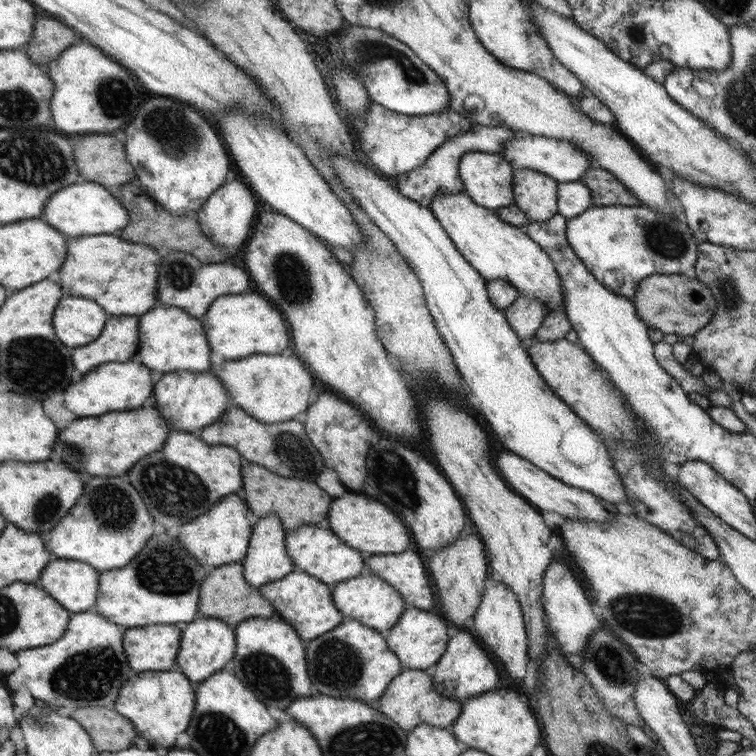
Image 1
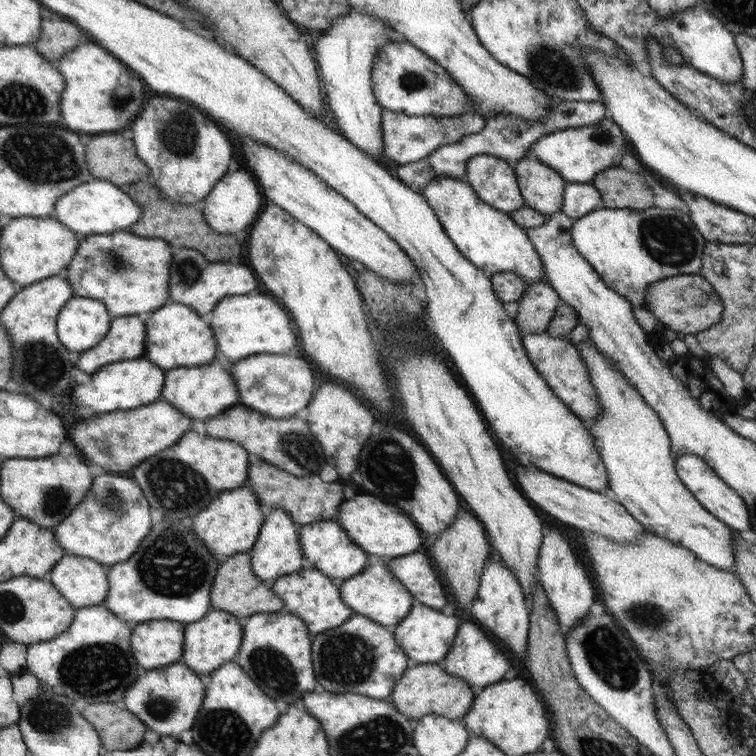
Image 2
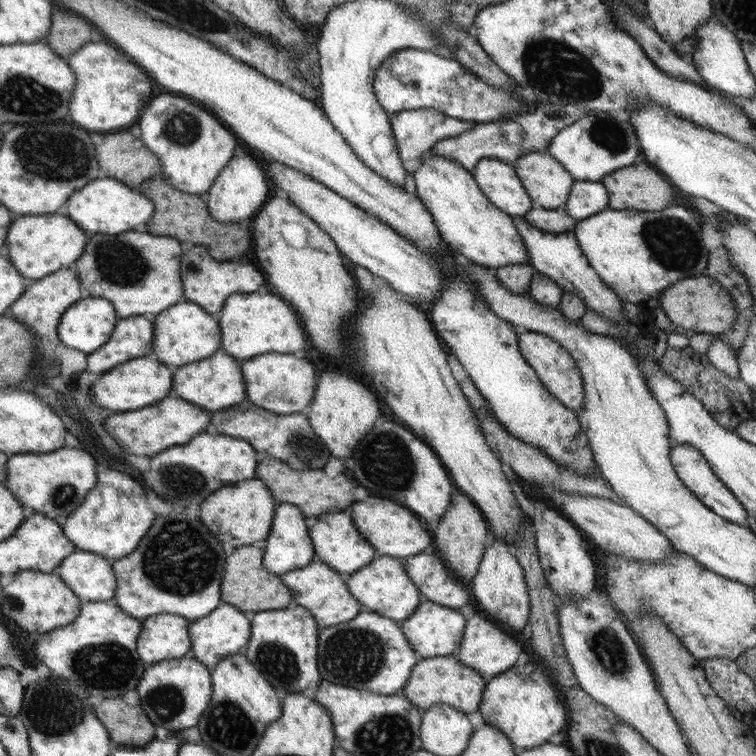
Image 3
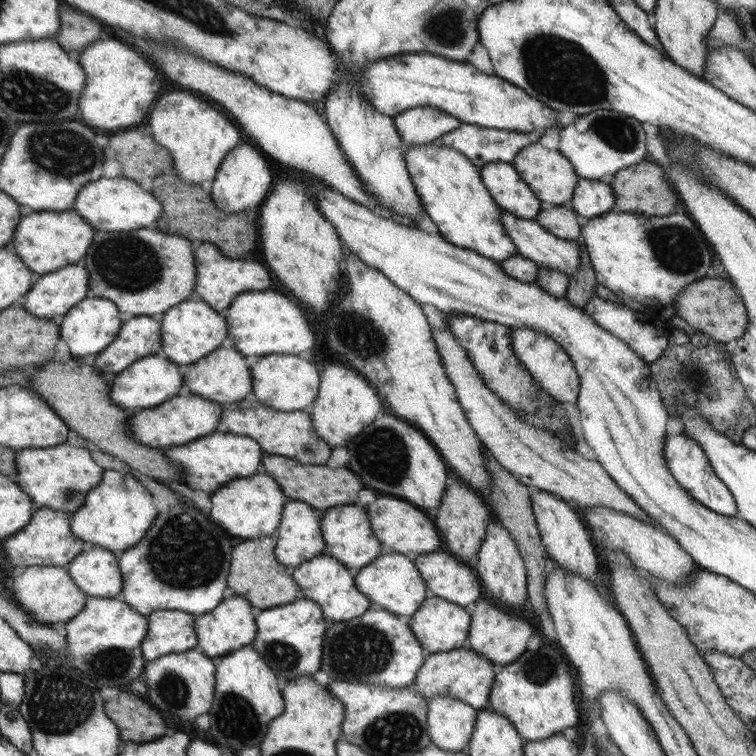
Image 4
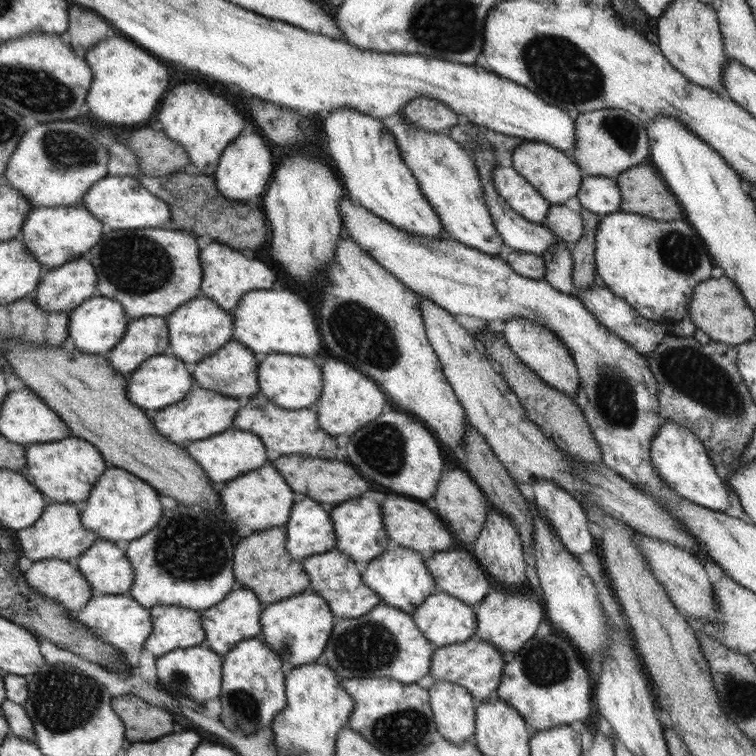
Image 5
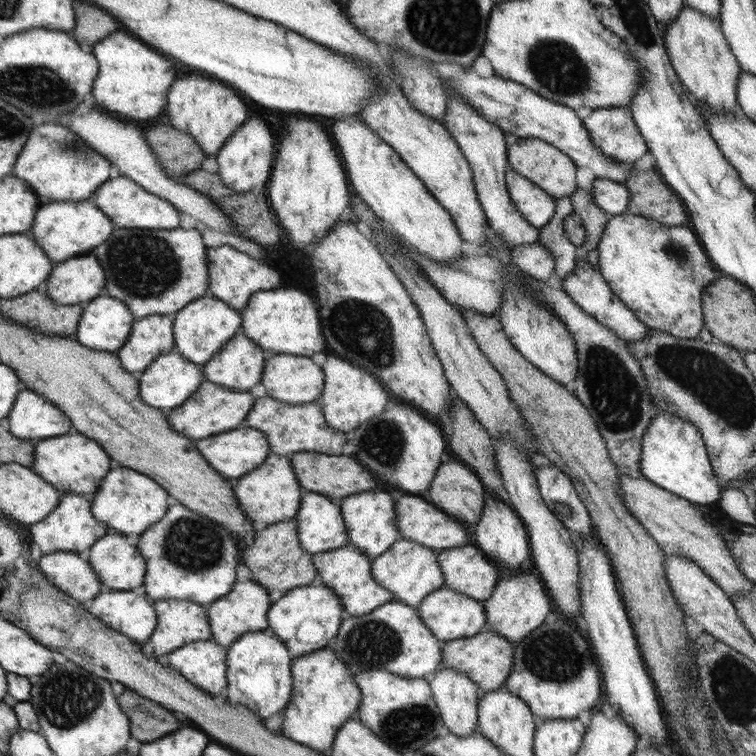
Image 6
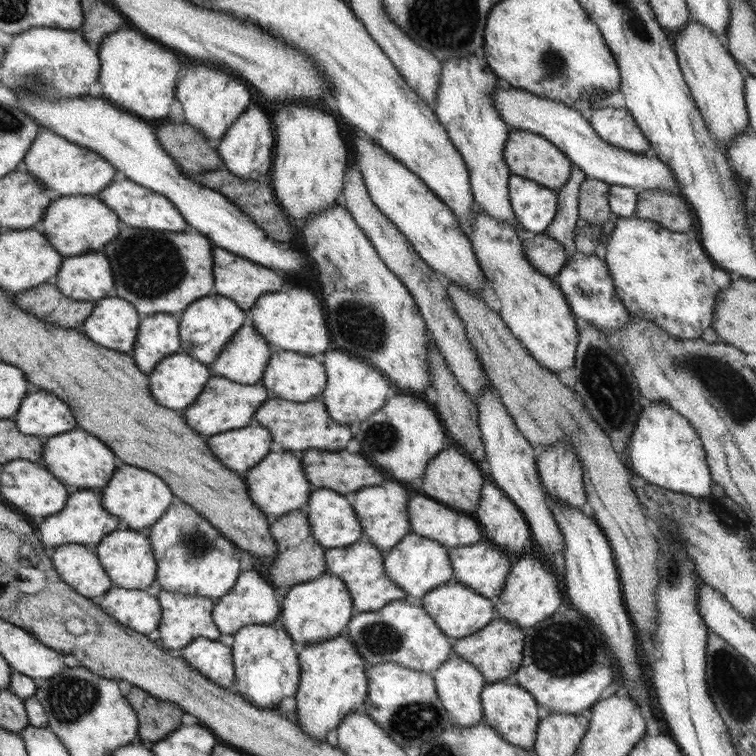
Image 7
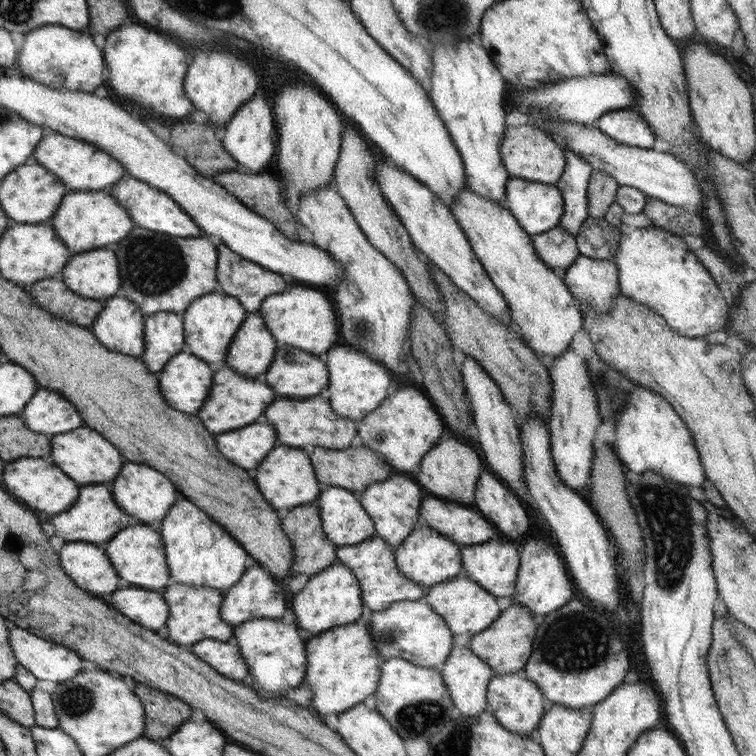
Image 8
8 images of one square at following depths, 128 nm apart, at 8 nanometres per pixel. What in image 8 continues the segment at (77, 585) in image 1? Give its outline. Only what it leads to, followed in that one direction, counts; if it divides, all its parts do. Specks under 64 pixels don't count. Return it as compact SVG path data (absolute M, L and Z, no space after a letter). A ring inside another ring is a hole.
M137 523L135 526L124 528L118 532L109 543L106 543L106 554L118 572L122 584L138 586L142 589L158 591L170 580L169 563L167 561L165 538L157 526Z

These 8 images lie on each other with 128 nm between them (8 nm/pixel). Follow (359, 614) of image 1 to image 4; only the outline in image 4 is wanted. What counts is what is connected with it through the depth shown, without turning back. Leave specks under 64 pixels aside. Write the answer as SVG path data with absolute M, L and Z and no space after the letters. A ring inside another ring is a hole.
M385 550L368 567L361 568L355 574L358 590L369 597L373 607L386 609L396 616L412 618L429 597L427 582L410 555Z

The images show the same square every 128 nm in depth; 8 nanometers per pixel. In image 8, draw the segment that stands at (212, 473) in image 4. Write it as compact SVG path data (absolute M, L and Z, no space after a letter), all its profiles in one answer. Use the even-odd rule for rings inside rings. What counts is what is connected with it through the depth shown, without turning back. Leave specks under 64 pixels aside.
M250 424L234 432L217 434L217 448L226 460L253 473L264 462L266 455L279 444L276 434L276 429L270 424Z

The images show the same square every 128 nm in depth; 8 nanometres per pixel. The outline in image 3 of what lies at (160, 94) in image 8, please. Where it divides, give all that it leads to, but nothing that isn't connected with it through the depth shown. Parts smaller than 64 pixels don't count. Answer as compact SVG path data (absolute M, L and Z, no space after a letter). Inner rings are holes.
M88 42L66 60L74 66L78 80L78 92L74 92L74 104L70 104L70 118L88 132L114 132L134 124L152 98L152 78L114 45Z

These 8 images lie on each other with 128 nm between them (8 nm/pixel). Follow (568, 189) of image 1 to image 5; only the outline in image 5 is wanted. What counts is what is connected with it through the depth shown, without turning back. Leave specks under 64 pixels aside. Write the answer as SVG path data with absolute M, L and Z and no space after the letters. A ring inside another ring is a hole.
M586 176L575 201L594 214L609 215L621 210L621 189L610 177Z

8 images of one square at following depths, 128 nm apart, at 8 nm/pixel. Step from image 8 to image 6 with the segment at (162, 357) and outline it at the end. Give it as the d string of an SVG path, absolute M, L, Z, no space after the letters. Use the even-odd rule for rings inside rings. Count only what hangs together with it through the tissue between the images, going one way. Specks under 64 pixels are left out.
M151 315L133 322L128 342L116 353L126 372L136 374L149 368L157 356L175 351L173 316Z

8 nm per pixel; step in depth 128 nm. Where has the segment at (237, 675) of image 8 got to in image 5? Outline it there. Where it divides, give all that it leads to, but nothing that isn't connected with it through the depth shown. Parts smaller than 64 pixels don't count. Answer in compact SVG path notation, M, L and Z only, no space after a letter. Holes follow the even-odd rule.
M200 644L198 647L182 648L170 652L169 655L158 657L156 661L157 682L172 690L174 694L186 696L192 702L206 702L221 694L223 657L214 653L208 644Z

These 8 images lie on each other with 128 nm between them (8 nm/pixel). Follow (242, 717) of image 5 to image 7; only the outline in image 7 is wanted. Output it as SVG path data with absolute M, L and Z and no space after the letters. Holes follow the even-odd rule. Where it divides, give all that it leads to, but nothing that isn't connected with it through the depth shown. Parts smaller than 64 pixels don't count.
M254 624L234 634L233 664L236 669L235 692L260 708L280 707L282 700L297 694L301 682L300 656L292 650L292 637L281 624Z

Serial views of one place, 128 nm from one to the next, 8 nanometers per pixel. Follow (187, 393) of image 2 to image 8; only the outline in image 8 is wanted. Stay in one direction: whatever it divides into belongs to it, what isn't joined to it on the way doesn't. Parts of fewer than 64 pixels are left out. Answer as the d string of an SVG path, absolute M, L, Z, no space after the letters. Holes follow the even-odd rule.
M249 312L244 326L238 330L224 362L242 376L256 378L265 374L277 352L277 339L258 312Z

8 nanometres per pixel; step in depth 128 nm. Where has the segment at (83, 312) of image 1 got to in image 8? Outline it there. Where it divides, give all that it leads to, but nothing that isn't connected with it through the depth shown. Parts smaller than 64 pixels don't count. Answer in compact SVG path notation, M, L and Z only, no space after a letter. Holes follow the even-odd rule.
M113 297L103 302L105 310L90 329L106 348L140 359L145 352L146 316L126 297Z

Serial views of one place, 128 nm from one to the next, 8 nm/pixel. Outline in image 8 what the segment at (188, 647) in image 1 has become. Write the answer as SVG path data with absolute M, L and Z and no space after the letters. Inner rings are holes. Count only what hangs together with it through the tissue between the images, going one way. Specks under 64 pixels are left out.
M255 564L245 573L244 578L229 591L224 592L224 600L220 612L225 621L236 627L239 624L256 618L284 618L288 604L282 586L264 570Z

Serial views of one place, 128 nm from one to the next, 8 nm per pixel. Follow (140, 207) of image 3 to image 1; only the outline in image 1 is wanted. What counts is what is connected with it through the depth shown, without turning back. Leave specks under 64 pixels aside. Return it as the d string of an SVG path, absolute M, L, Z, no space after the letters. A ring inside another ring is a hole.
M94 182L70 184L70 188L62 188L62 192L58 192L58 196L56 194L50 196L41 218L58 229L58 232L64 233L67 238L118 235L130 220L128 209L112 194L112 190Z

